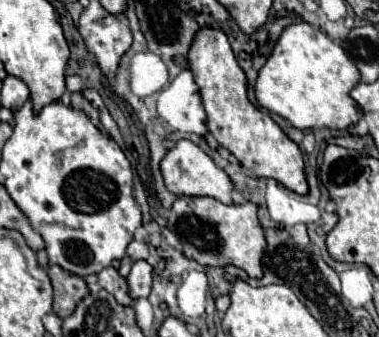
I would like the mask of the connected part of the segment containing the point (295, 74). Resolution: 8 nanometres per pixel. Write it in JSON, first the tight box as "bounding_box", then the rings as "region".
{"bounding_box":[255,21,363,129],"region":[[[301,21],[289,25],[279,37],[271,57],[259,71],[255,95],[261,107],[281,115],[297,129],[347,129],[363,117],[349,95],[359,81],[359,69],[343,47],[335,45],[319,27]]]}

